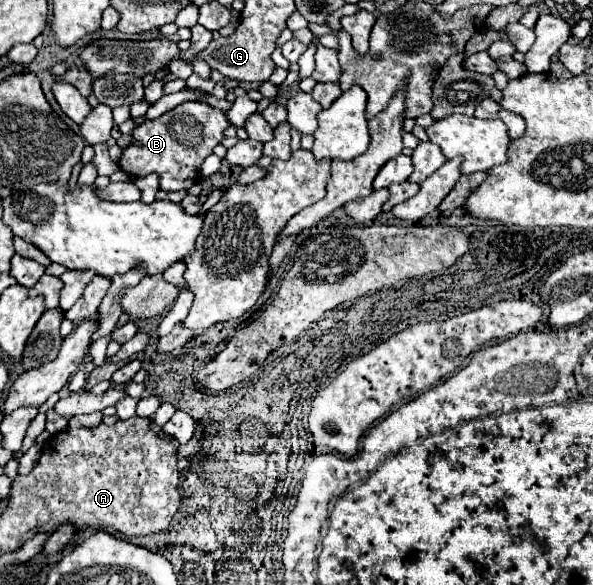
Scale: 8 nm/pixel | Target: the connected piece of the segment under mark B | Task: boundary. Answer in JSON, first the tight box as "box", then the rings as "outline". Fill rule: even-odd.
{"box":[119,102,229,190],"outline":[[[183,102],[155,120],[147,120],[133,130],[133,142],[123,150],[119,160],[121,170],[133,178],[143,178],[151,172],[159,174],[161,190],[189,190],[199,180],[203,160],[223,140],[223,130],[229,126],[225,112],[211,108],[205,102]]]}

